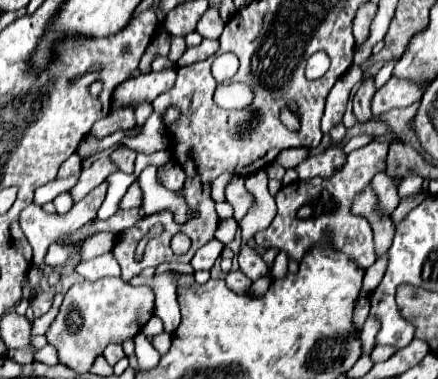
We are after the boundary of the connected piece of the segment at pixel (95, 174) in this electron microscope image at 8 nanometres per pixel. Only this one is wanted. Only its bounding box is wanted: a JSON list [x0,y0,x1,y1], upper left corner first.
[70,157,118,201]

